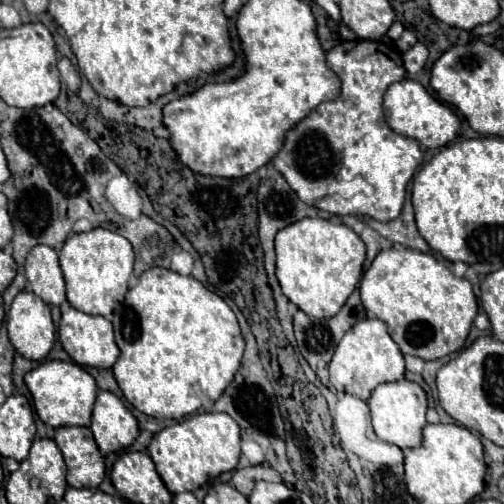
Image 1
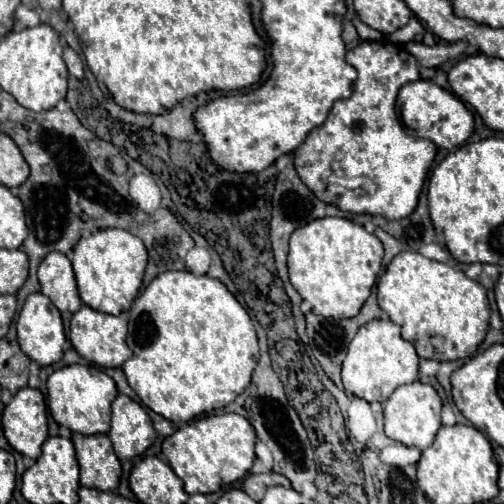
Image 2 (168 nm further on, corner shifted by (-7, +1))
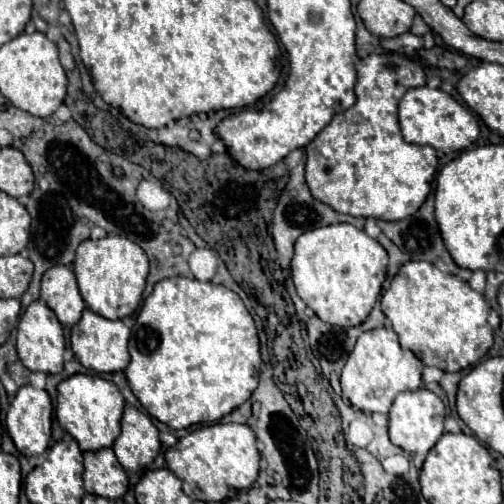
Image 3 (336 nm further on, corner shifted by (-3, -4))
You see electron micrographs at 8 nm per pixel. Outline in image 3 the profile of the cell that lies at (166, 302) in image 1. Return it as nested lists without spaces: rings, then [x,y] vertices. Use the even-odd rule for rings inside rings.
[[[170,277],[156,283],[132,327],[130,355],[132,361],[124,373],[132,393],[152,417],[172,429],[214,423],[238,409],[258,387],[262,365],[256,323],[242,299],[224,285],[202,283],[188,277]]]

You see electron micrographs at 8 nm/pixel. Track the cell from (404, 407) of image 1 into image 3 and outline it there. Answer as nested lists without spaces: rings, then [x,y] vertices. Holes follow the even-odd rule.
[[[418,389],[418,391],[400,393],[394,399],[394,405],[392,405],[388,417],[390,417],[390,423],[388,423],[390,441],[406,453],[426,455],[444,433],[446,409],[444,409],[444,403],[440,401],[440,397],[436,393],[432,393],[428,389]]]

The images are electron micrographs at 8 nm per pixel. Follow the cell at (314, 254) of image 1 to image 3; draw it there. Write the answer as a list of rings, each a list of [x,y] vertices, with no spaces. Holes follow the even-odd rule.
[[[348,223],[306,231],[296,241],[292,259],[292,279],[302,301],[326,323],[356,327],[372,311],[386,281],[388,253],[362,229]]]

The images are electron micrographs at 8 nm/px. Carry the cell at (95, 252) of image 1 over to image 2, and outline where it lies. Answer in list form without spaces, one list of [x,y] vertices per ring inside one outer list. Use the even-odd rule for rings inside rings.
[[[106,228],[96,234],[90,234],[88,238],[80,238],[74,246],[72,268],[76,274],[78,294],[82,302],[92,310],[108,312],[114,316],[126,312],[142,286],[146,262],[148,254],[144,242],[126,230]]]

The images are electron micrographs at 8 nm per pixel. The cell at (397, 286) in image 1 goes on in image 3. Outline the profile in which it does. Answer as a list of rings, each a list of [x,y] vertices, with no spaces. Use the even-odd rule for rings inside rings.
[[[408,261],[400,267],[382,295],[382,311],[400,337],[402,349],[410,349],[424,365],[448,373],[478,363],[494,343],[488,325],[488,303],[466,281],[442,273],[428,261]]]

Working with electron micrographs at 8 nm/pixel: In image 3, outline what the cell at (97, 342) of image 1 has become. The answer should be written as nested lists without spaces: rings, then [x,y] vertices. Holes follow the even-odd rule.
[[[86,309],[82,319],[72,327],[70,335],[70,347],[76,355],[76,359],[86,367],[96,373],[112,373],[112,371],[124,371],[126,365],[130,363],[130,353],[128,353],[128,339],[130,339],[130,329],[120,321],[110,321],[102,315],[96,315],[94,311]]]

